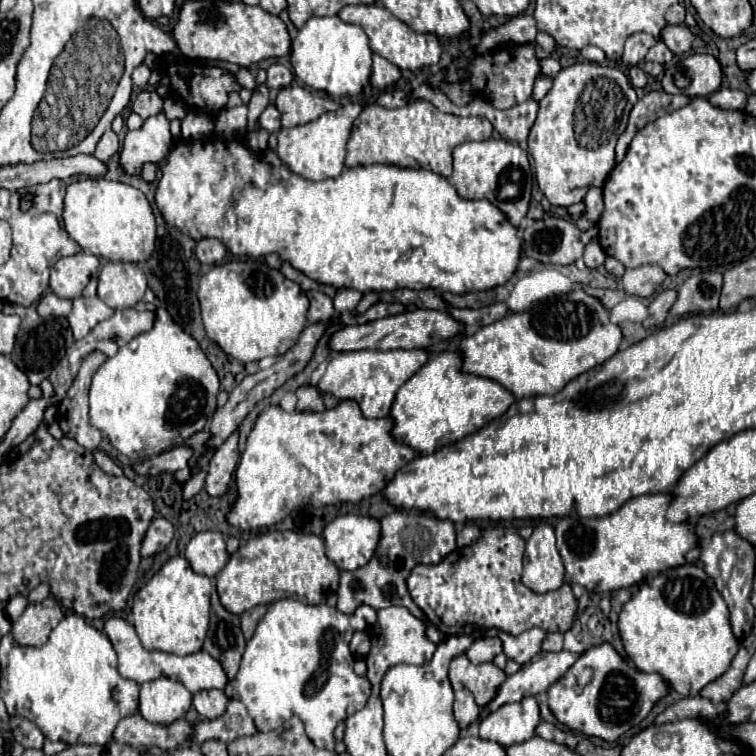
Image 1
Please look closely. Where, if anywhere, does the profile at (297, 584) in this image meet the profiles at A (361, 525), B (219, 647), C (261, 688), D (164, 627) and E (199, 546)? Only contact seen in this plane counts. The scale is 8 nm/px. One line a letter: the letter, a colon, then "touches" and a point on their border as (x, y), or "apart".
A: touches (327, 556)
B: touches (224, 606)
C: touches (296, 599)
D: touches (215, 585)
E: touches (222, 567)

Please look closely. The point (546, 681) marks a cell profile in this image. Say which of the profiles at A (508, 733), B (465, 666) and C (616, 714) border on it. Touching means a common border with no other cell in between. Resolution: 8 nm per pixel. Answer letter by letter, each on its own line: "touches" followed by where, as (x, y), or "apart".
A: touches (504, 704)
B: touches (495, 693)
C: touches (563, 674)

